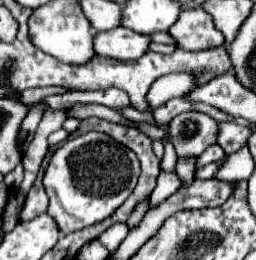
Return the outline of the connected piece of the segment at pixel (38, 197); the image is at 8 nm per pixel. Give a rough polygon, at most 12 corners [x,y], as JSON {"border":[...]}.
{"border":[[39,172],[33,182],[25,204],[19,212],[19,220],[45,213],[48,209],[45,188]]}

